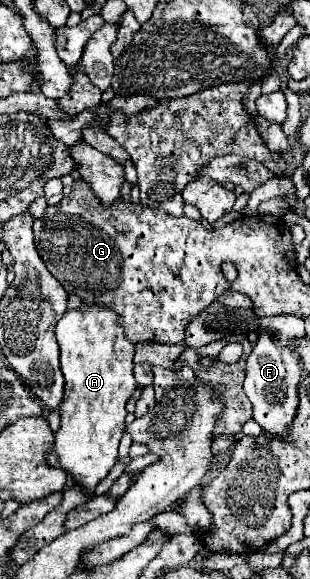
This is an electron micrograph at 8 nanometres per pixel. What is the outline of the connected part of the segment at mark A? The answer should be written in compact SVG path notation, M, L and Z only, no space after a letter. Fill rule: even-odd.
M82 305L78 311L66 311L56 325L56 337L64 373L64 399L60 403L60 429L54 433L54 447L46 453L46 463L64 469L92 499L96 485L118 461L126 401L138 387L132 375L134 345L126 341L124 327L118 327L118 315L106 311L106 307Z

